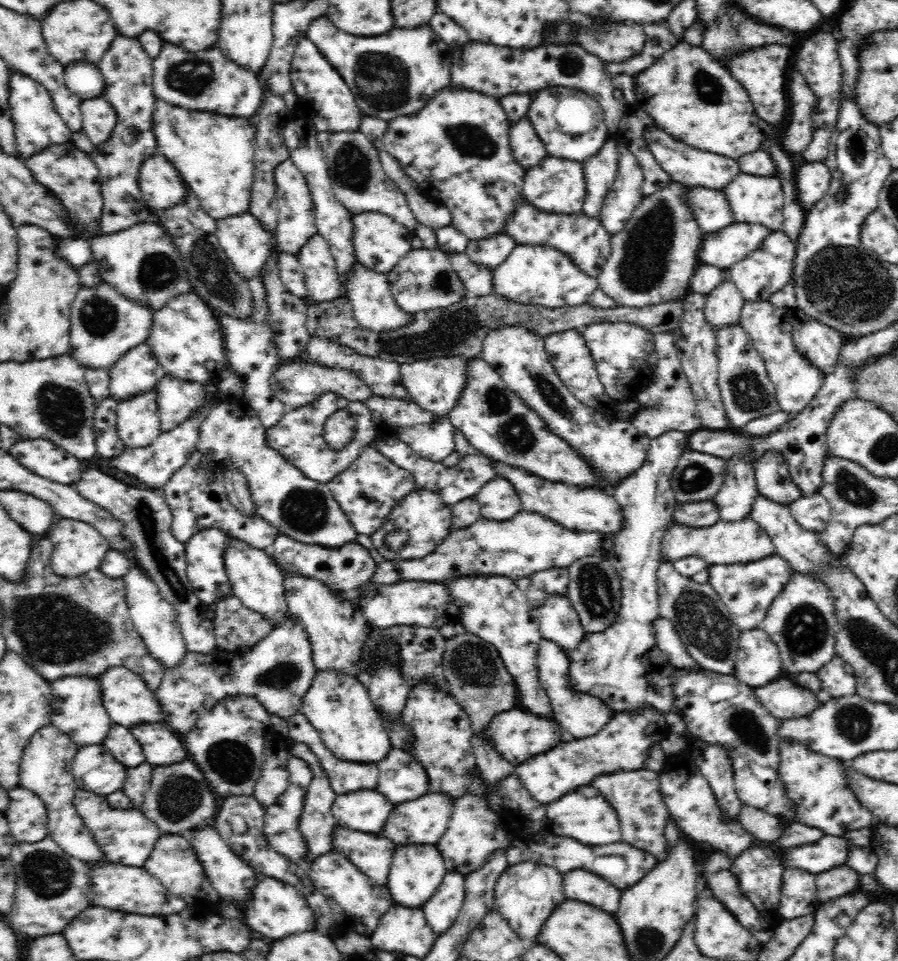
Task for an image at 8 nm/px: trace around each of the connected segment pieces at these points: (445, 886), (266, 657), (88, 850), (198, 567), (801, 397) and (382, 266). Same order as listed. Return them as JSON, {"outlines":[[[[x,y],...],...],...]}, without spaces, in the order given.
{"outlines":[[[[447,871],[442,884],[421,909],[427,924],[438,936],[456,922],[465,899],[464,875]]],[[[294,617],[287,620],[287,625],[276,625],[268,636],[249,650],[244,651],[244,654],[236,654],[236,668],[234,668],[234,664],[218,662],[216,658],[220,658],[220,654],[215,649],[212,650],[212,654],[189,652],[177,667],[165,670],[159,687],[152,691],[154,699],[158,701],[160,709],[162,709],[162,715],[166,716],[166,726],[171,731],[174,730],[175,734],[184,736],[186,732],[190,732],[194,728],[194,722],[207,710],[215,707],[224,699],[232,697],[254,697],[270,716],[278,716],[283,719],[294,716],[300,711],[304,695],[312,686],[312,680],[318,670],[313,661],[313,650],[308,633],[298,618]]],[[[44,725],[32,735],[24,749],[19,782],[21,788],[34,792],[44,803],[47,811],[48,836],[57,842],[64,853],[88,863],[105,858],[104,853],[96,845],[92,831],[84,824],[73,803],[79,789],[72,774],[72,763],[78,749],[78,745],[56,726]]],[[[207,528],[190,536],[184,543],[184,557],[186,557],[186,572],[188,581],[196,596],[206,605],[214,606],[215,603],[224,600],[226,596],[233,594],[228,582],[226,569],[224,569],[224,548],[231,536],[219,528]]],[[[746,301],[742,308],[739,326],[748,334],[753,348],[765,360],[765,368],[775,386],[776,398],[781,411],[797,414],[808,406],[826,382],[826,375],[798,352],[792,337],[794,312],[776,308],[768,301]]],[[[365,212],[352,216],[354,254],[364,266],[376,272],[390,272],[410,252],[415,231],[380,212]]]]}

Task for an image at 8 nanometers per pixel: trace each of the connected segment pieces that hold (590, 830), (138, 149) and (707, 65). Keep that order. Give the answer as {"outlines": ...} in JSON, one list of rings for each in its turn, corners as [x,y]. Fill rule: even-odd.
{"outlines":[[[[590,784],[578,788],[572,794],[562,796],[560,800],[548,804],[546,812],[546,822],[544,822],[546,832],[554,832],[558,836],[570,836],[576,838],[582,844],[596,846],[596,844],[610,844],[610,842],[620,842],[622,832],[620,832],[620,822],[616,816],[616,810],[606,802],[606,798]]],[[[117,34],[96,66],[105,80],[102,97],[116,111],[116,126],[112,134],[90,153],[100,173],[104,200],[98,226],[99,235],[111,235],[144,223],[154,215],[142,198],[138,180],[144,160],[157,153],[156,135],[153,133],[153,112],[156,107],[153,58],[145,51],[139,39]]],[[[682,40],[671,51],[655,60],[652,66],[644,68],[632,77],[637,106],[652,117],[653,124],[658,128],[694,148],[737,159],[740,155],[758,150],[760,142],[776,130],[775,125],[756,116],[744,87],[728,73],[722,62],[701,46],[695,47]]]]}

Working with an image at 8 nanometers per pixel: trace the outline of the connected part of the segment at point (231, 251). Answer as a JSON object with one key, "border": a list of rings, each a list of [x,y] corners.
{"border":[[[249,212],[216,221],[216,226],[220,247],[224,250],[226,257],[232,261],[232,268],[236,269],[236,273],[240,277],[244,277],[246,281],[258,277],[266,260],[268,260],[268,256],[272,254],[274,237],[270,235],[270,232],[266,231],[262,227],[262,223]]]}

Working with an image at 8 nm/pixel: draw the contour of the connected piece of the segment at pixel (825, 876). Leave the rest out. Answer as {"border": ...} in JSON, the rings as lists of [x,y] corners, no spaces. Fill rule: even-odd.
{"border":[[[838,866],[828,872],[816,876],[817,898],[819,902],[826,902],[859,890],[860,874],[848,866]]]}

